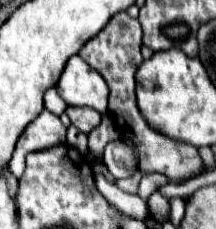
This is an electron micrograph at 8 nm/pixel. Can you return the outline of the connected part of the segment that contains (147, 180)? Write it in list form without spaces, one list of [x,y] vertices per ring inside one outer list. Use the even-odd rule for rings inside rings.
[[[143,175],[143,179],[141,179],[141,183],[139,183],[139,191],[137,191],[137,195],[141,197],[141,199],[149,199],[149,195],[151,193],[155,193],[157,191],[157,187],[159,185],[165,185],[165,183],[169,183],[169,181],[165,181],[165,177],[157,177],[157,175]]]

